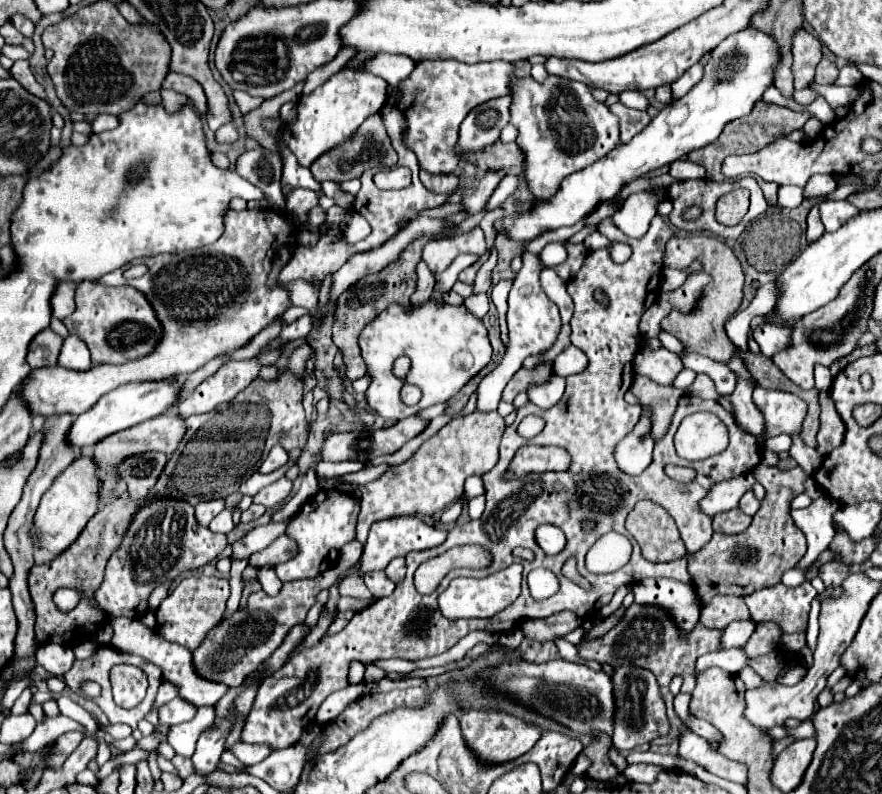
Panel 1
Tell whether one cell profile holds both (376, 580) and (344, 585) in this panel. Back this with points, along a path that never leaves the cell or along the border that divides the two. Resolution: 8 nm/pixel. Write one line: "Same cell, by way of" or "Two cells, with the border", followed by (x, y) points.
Two cells, with the border (362, 576), (365, 585), (367, 585), (369, 591), (373, 594), (373, 597), (375, 599)

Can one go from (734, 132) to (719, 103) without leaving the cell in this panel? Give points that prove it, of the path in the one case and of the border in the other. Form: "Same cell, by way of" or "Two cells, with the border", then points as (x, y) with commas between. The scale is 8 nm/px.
Two cells, with the border (687, 154), (716, 142), (716, 138), (721, 136), (724, 128), (729, 123), (745, 118), (751, 113), (753, 107), (762, 101)

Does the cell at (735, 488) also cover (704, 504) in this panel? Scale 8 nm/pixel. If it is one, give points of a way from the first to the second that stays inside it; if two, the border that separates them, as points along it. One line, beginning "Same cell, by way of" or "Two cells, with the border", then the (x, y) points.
Same cell, by way of (718, 500), (708, 505)

